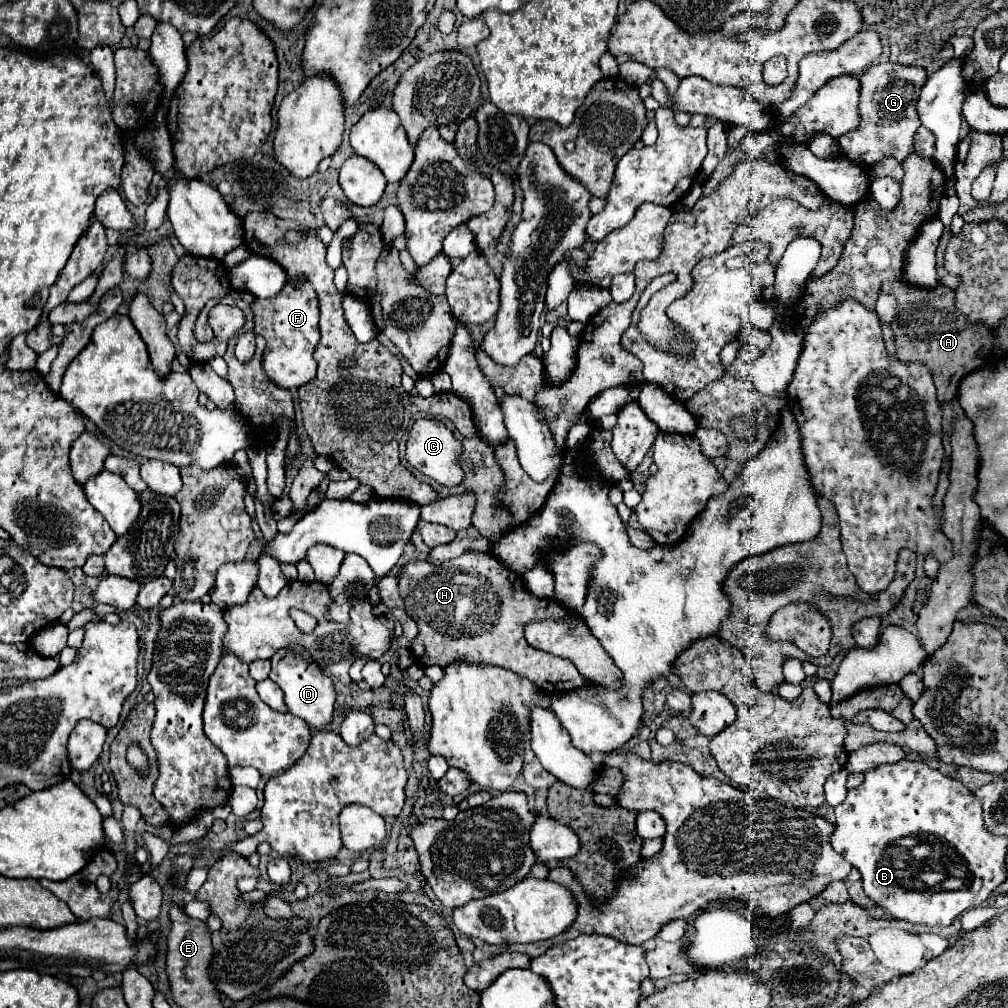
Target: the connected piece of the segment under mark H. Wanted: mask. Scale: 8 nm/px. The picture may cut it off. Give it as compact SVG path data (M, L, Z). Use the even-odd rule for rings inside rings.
M464 553L442 565L434 565L428 559L410 561L400 567L398 581L406 613L418 625L410 655L422 667L446 667L452 661L498 665L528 677L550 695L588 683L572 661L534 649L524 639L524 625L528 621L562 619L570 613L554 599L530 595L522 583L522 575L510 571L492 553Z

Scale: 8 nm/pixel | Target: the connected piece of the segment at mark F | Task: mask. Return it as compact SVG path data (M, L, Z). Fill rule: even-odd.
M304 279L294 283L286 281L284 289L270 299L254 299L254 331L266 339L266 351L262 359L262 369L268 379L284 389L294 389L304 383L310 383L316 377L316 361L312 359L314 347L318 345L318 299L316 291Z

